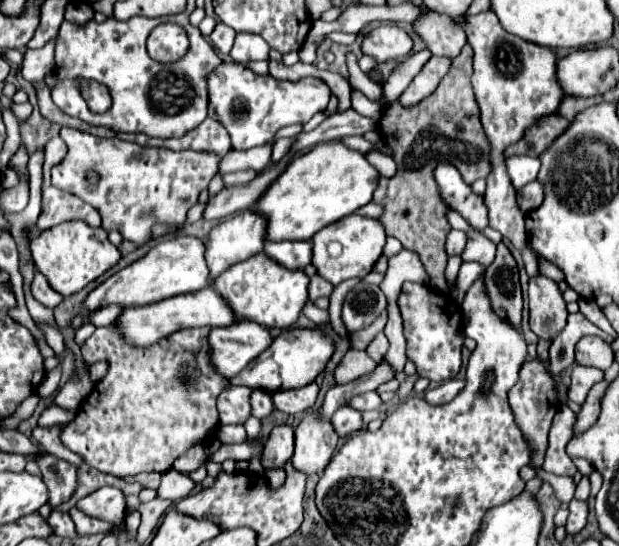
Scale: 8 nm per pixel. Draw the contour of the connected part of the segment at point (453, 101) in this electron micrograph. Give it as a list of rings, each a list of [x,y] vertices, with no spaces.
[[[466,45],[462,47],[460,55],[452,59],[452,67],[442,79],[442,83],[436,87],[432,95],[422,99],[422,103],[416,103],[414,107],[404,107],[398,99],[388,103],[386,109],[382,111],[382,117],[378,121],[378,133],[380,139],[392,149],[392,159],[396,163],[396,175],[394,177],[380,177],[378,189],[374,191],[374,203],[378,203],[384,211],[378,217],[378,221],[386,227],[386,233],[396,237],[404,249],[414,251],[422,265],[426,267],[430,275],[430,285],[438,291],[446,291],[444,285],[444,269],[446,269],[446,235],[450,231],[450,225],[446,221],[446,203],[442,203],[432,171],[438,163],[452,163],[458,171],[462,171],[462,177],[466,183],[474,183],[480,177],[486,177],[490,173],[490,141],[486,141],[486,133],[482,131],[480,115],[478,115],[478,103],[470,85],[472,77],[472,47]]]

